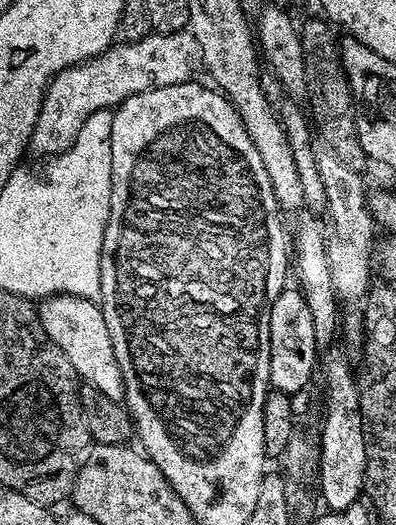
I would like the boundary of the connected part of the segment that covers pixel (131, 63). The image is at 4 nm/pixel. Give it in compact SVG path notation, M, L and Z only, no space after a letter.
M152 32L138 42L118 41L98 58L89 58L61 70L49 80L33 134L29 138L29 150L32 153L45 154L44 156L63 153L75 140L75 136L79 136L79 128L83 128L87 116L100 110L116 108L125 99L139 92L190 81L194 77L193 62L195 66L195 43L192 34Z

